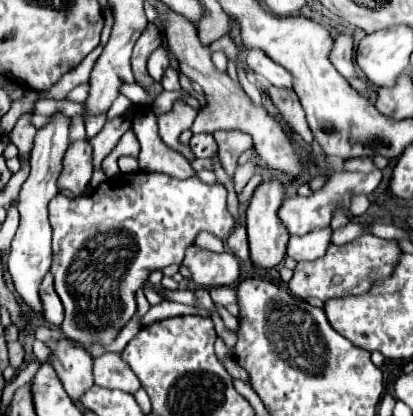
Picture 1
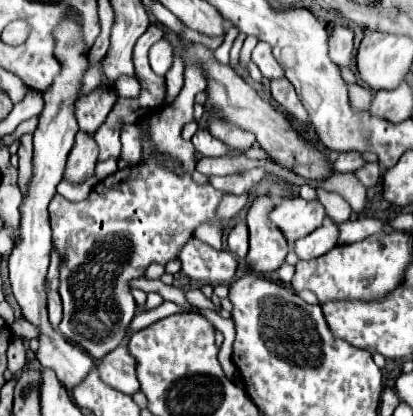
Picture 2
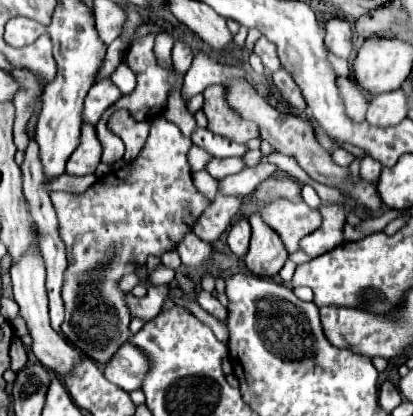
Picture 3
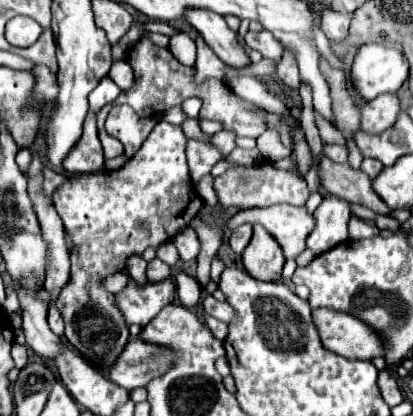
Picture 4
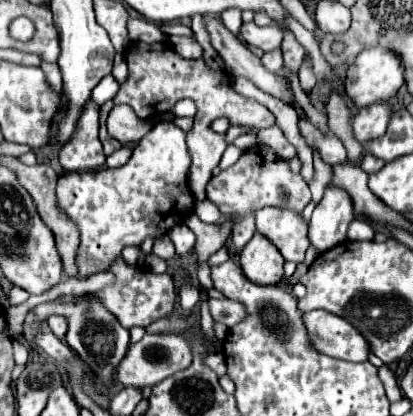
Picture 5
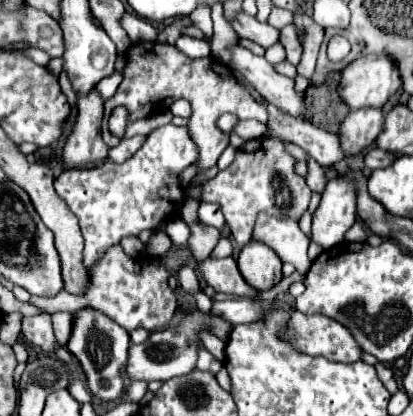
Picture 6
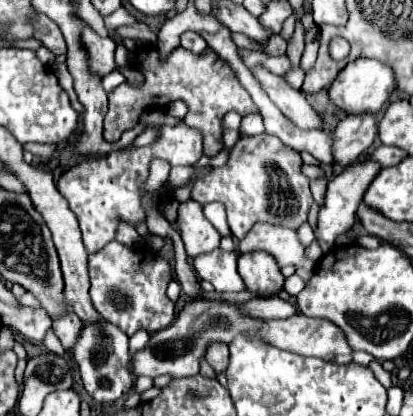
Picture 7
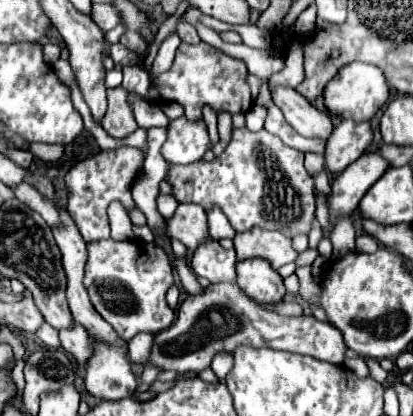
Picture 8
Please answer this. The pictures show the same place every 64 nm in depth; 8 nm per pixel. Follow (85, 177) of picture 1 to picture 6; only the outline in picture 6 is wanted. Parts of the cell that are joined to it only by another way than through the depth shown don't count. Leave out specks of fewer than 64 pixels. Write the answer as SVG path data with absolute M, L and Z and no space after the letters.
M92 90L88 96L80 96L74 130L62 148L62 160L68 168L86 168L106 160L108 146L100 136L104 114L102 104L104 102L96 90Z

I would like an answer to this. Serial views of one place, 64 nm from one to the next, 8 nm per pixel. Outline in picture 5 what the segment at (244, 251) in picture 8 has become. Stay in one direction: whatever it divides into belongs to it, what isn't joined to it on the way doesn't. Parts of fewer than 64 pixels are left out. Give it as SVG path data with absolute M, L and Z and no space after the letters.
M262 208L254 214L256 230L262 232L276 244L284 260L302 262L308 250L308 222L302 212L294 212L288 208Z

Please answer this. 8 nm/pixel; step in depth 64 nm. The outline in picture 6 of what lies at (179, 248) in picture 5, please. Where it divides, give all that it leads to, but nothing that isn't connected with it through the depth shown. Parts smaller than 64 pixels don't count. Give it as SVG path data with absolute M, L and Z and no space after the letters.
M176 218L166 224L166 234L174 240L176 246L186 246L188 238L190 238L190 228L182 218Z

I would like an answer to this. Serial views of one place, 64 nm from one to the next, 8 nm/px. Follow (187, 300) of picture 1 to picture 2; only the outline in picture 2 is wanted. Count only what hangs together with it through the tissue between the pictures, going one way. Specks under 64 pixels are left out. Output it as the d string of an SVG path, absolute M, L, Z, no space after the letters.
M188 290L188 292L184 292L184 296L194 308L212 308L212 310L216 310L214 304L200 290Z

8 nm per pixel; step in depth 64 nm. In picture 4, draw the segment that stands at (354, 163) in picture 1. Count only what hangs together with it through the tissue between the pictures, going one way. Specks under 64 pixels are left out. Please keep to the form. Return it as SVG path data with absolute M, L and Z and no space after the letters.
M326 144L326 146L324 146L324 154L326 154L330 160L334 160L334 162L340 162L340 164L348 162L348 150L346 150L344 146Z

